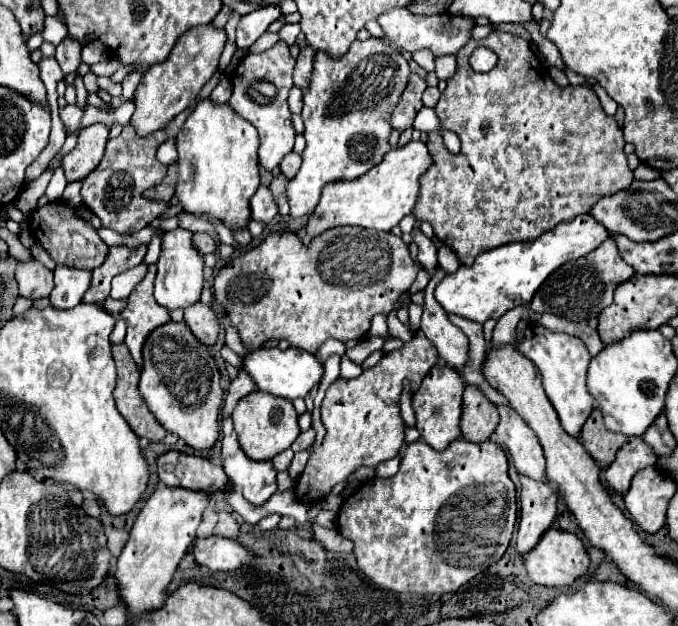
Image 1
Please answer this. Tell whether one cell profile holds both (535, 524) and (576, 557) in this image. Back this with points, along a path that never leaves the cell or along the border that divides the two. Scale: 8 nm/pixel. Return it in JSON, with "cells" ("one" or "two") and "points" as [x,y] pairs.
{"cells":"two","points":[[523,556],[526,553],[532,551],[532,549],[536,547],[536,545],[540,542],[540,539],[542,539],[544,533],[547,533],[555,525]]}

